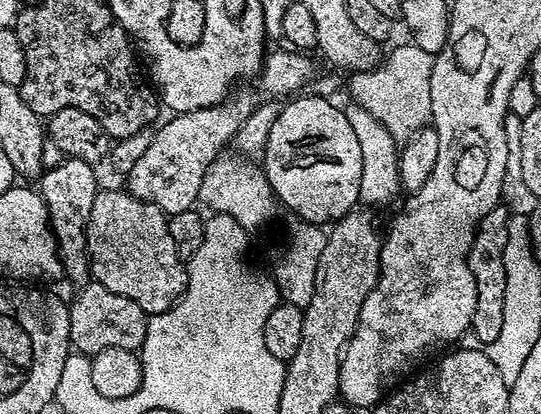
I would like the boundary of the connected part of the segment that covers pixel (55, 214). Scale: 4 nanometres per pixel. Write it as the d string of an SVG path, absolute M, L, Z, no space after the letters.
M67 157L60 160L57 167L47 169L37 181L37 192L43 197L47 218L51 221L51 234L55 236L55 241L59 245L59 258L63 264L64 274L79 281L78 283L86 282L89 277L87 224L93 199L101 188L101 182L95 178L95 169L96 166L92 162Z

